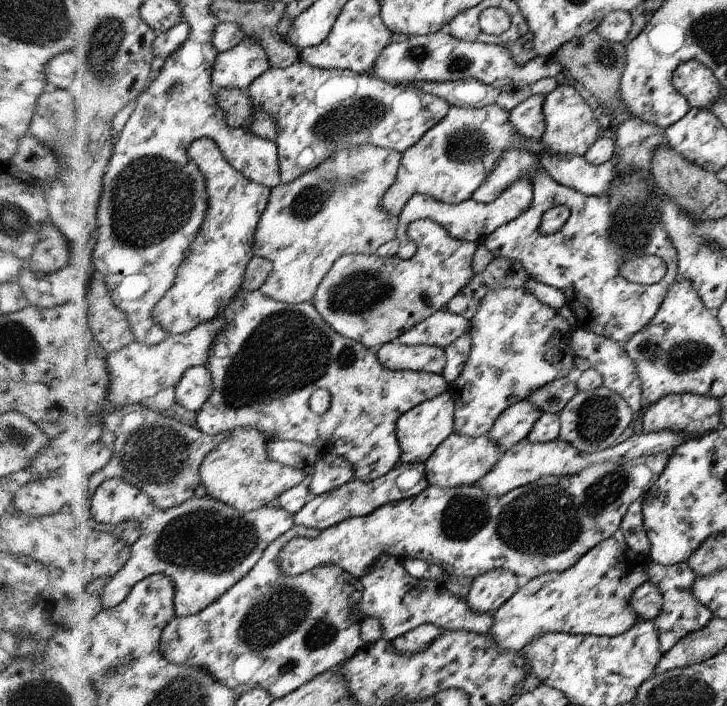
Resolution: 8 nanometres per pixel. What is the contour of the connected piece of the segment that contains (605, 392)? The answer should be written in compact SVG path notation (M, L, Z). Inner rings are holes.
M604 385L596 390L578 391L578 394L564 406L564 410L561 410L559 414L559 422L562 424L559 438L567 440L572 443L572 446L586 454L614 446L618 436L630 426L630 422L634 418L626 400Z

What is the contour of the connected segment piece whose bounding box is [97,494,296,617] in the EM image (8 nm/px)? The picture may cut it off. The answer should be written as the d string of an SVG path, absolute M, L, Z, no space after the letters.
M210 494L202 498L194 497L180 506L166 509L155 506L154 502L147 504L146 501L144 507L148 508L142 516L138 516L138 524L142 522L141 537L133 544L132 558L115 577L98 588L97 593L101 598L98 609L115 609L131 596L139 582L154 574L164 573L170 575L175 582L177 614L185 617L198 614L218 602L238 582L242 582L259 565L267 548L296 525L295 514L282 506L265 506L244 513L243 510L230 506Z

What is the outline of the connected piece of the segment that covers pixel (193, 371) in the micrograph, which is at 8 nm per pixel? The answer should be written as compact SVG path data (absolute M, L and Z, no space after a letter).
M208 366L190 368L177 388L178 402L186 409L199 413L214 394L215 384Z

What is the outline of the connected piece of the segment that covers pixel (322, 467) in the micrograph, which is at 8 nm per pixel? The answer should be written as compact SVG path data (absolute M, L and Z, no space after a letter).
M326 453L316 464L316 472L309 481L313 496L320 496L348 484L353 478L355 466L347 458Z

